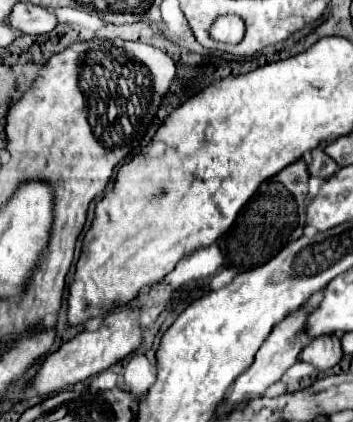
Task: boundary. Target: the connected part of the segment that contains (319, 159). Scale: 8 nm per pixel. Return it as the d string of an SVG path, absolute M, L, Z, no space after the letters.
M317 147L311 155L313 155L313 163L309 165L309 175L311 177L327 179L337 171L337 163L331 161L327 155L323 155L323 147Z

